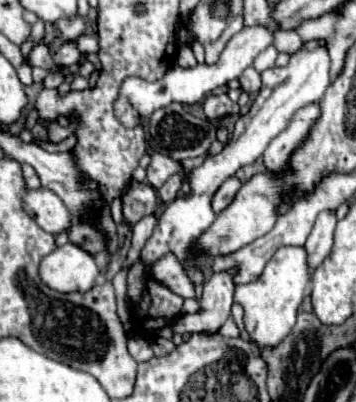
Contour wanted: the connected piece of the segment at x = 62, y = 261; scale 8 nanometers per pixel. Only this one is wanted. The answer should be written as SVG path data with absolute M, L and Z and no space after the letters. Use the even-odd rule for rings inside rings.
M67 242L43 258L39 276L57 292L87 292L95 286L99 268L93 254Z

